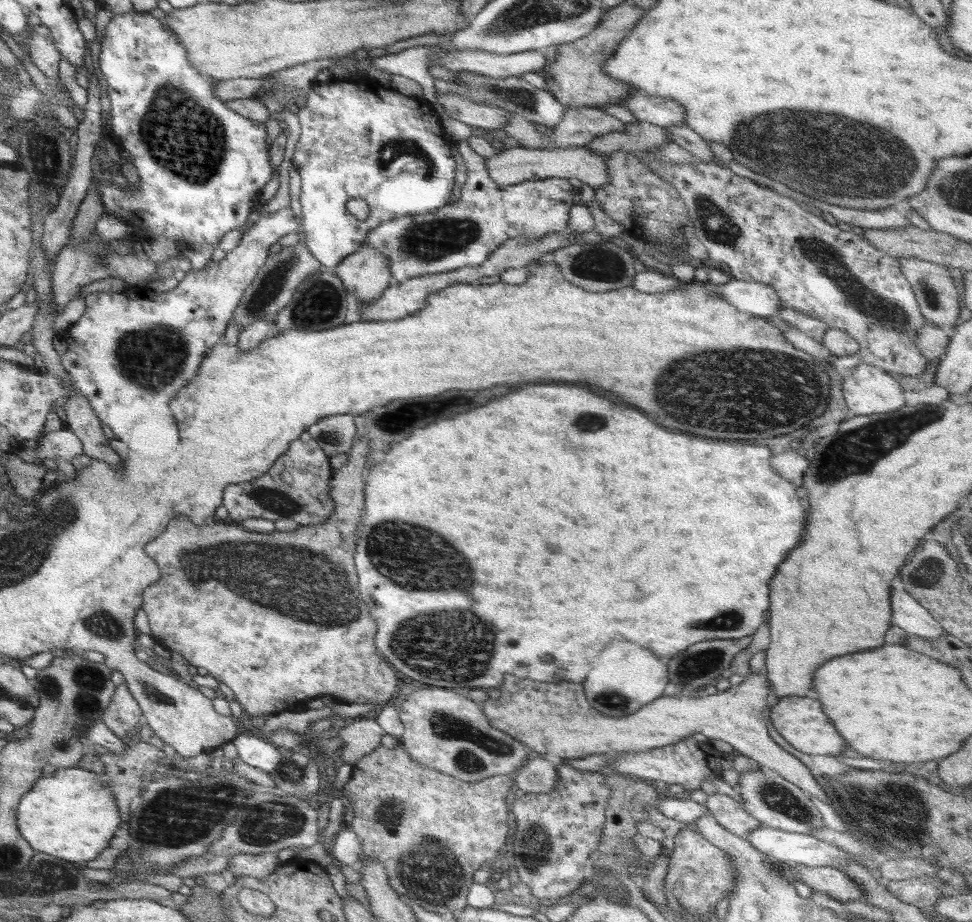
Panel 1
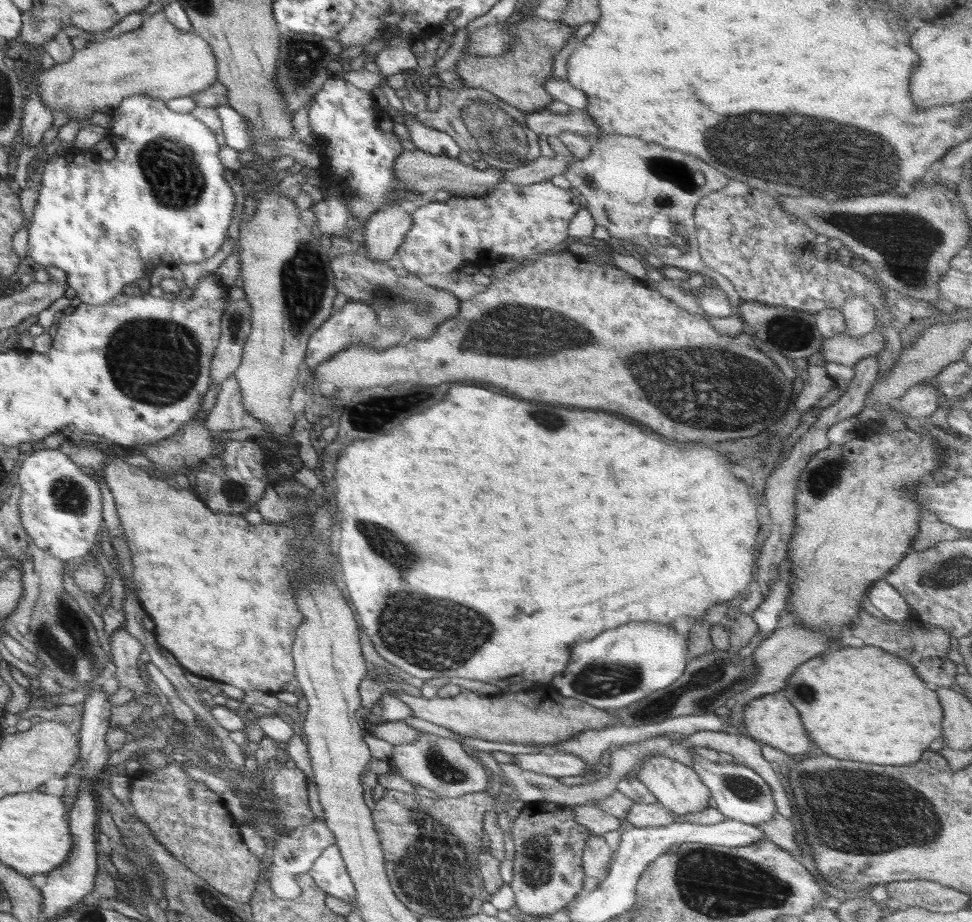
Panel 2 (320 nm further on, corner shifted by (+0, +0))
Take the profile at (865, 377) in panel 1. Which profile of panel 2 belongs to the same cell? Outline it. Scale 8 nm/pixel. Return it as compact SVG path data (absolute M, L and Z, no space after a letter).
M850 295L839 310L845 318L847 335L860 338L875 329L875 308L865 298Z

